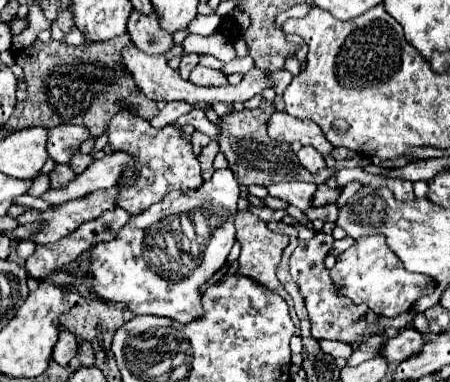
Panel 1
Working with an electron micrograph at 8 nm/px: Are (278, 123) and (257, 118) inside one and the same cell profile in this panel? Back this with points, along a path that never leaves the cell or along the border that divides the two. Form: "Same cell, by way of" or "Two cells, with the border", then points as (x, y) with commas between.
Two cells, with the border (275, 110), (274, 113), (272, 113), (270, 119), (268, 119), (268, 135), (272, 139), (275, 139), (276, 141), (281, 141), (287, 145), (290, 145)

